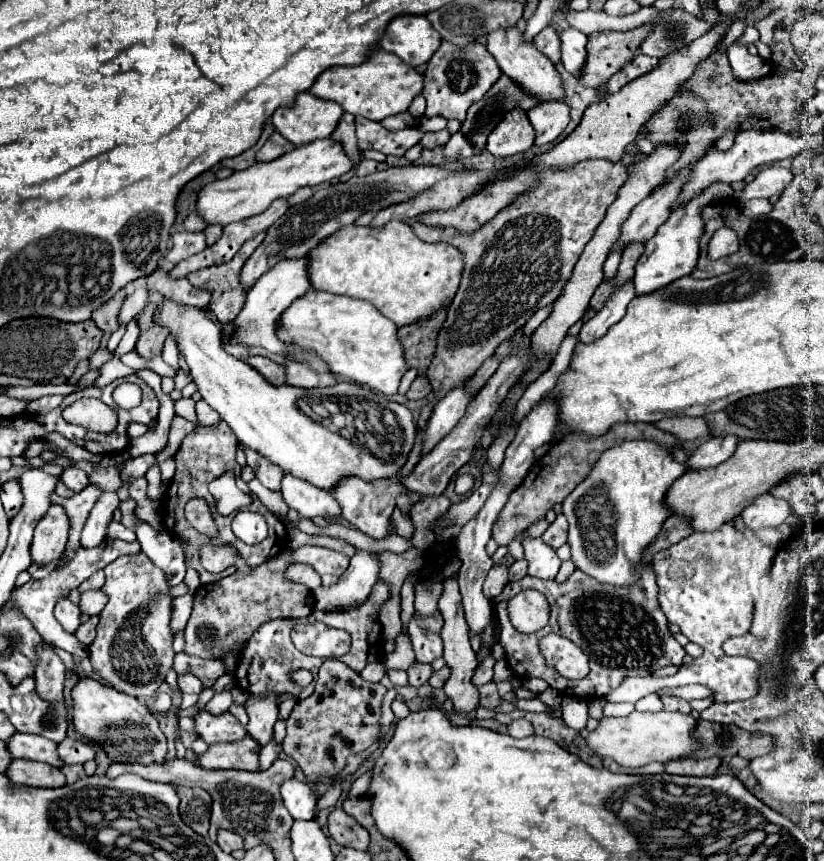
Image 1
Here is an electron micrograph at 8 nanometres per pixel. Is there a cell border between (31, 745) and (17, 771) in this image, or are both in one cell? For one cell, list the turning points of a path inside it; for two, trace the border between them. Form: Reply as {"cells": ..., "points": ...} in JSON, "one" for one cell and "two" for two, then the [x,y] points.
{"cells":"two","points":[[14,758],[19,758],[20,760],[40,761],[44,764],[52,765],[54,768],[61,768]]}

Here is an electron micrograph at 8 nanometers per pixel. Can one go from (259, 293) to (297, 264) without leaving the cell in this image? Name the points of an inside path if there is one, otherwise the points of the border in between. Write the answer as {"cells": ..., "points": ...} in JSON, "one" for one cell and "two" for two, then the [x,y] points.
{"cells":"one","points":[[277,275]]}

